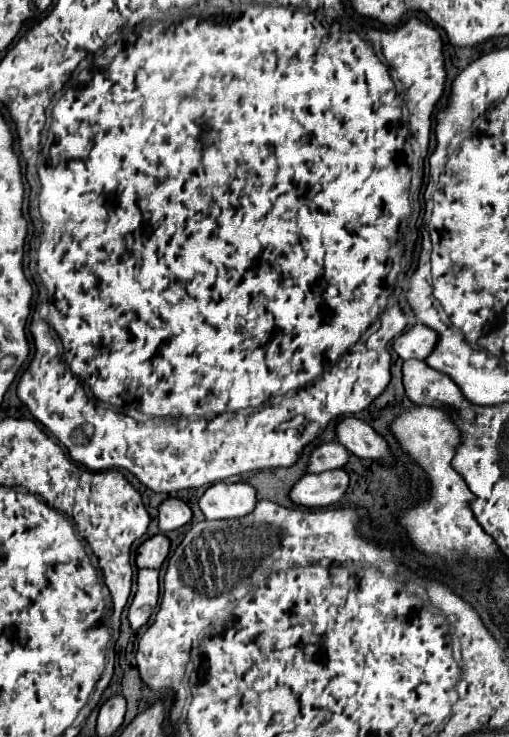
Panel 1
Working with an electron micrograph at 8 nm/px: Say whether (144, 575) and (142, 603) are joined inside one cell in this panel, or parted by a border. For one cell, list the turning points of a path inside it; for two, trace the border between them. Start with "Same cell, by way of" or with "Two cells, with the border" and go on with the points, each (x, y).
Same cell, by way of (145, 589)

